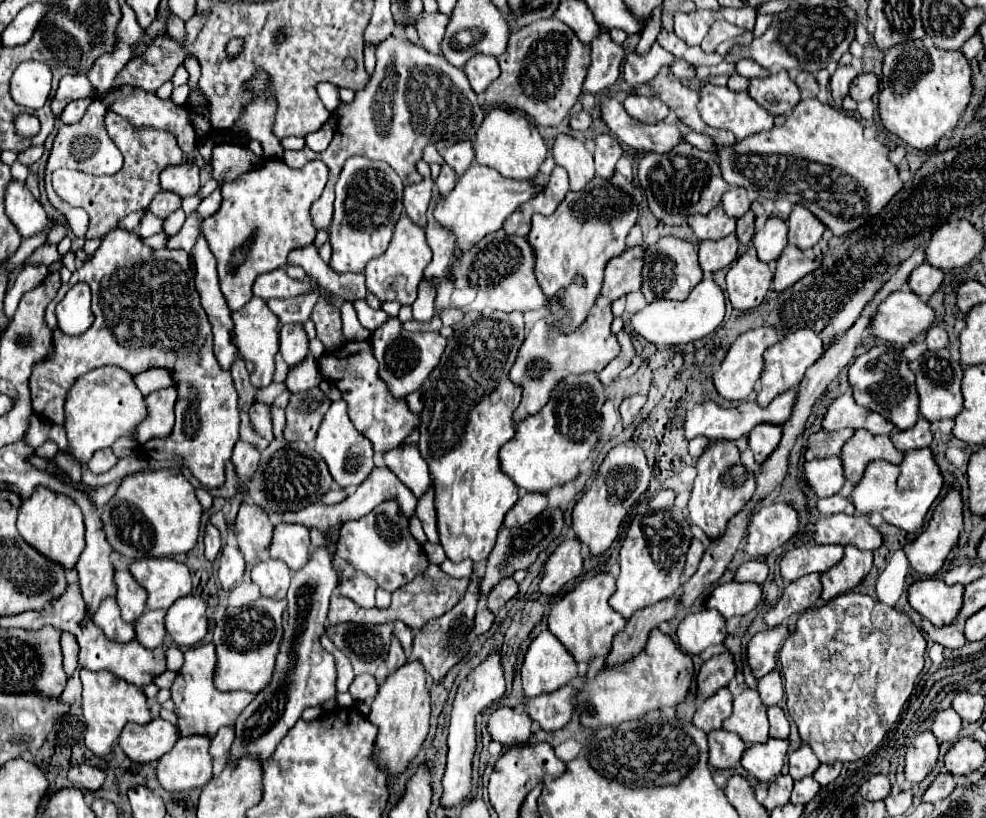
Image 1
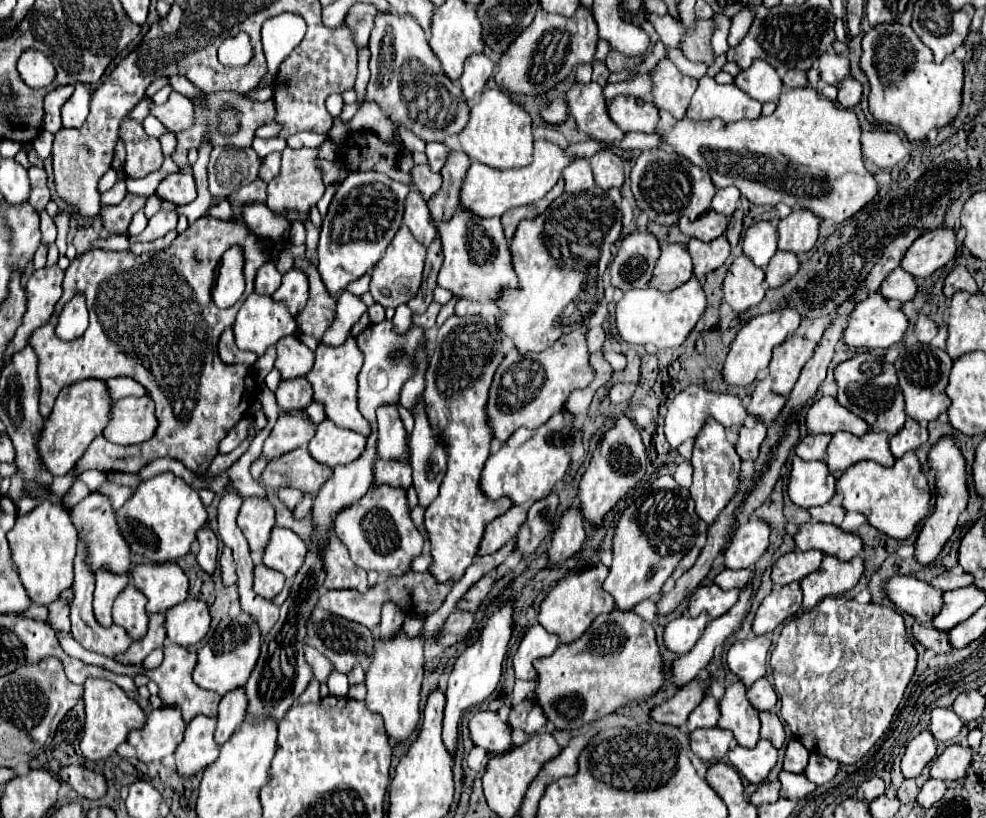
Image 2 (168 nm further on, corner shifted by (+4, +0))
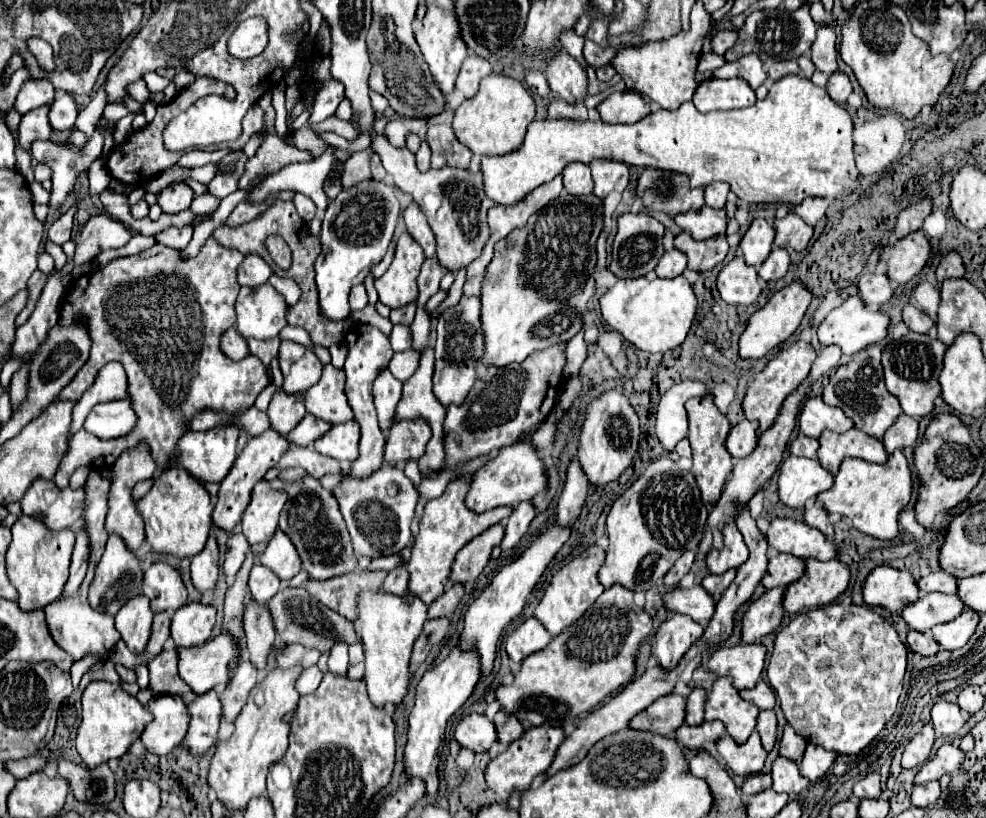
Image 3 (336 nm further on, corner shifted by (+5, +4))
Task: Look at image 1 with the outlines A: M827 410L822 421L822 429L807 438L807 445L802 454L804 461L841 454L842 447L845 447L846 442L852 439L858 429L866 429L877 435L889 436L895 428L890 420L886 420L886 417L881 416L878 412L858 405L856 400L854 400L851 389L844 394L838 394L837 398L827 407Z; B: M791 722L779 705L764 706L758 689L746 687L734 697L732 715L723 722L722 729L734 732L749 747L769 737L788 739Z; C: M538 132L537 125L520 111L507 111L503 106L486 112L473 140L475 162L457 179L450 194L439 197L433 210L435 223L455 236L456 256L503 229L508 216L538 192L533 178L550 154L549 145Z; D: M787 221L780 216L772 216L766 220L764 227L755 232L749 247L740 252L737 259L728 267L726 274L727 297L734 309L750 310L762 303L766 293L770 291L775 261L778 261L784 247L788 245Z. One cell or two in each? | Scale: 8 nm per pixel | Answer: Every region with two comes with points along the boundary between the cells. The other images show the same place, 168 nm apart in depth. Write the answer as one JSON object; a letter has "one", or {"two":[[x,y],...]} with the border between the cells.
{"A":{"two":[[822,429],[835,430],[844,427],[856,429]]},"B":{"two":[[767,707],[766,717],[769,736]]},"C":{"two":[[475,161],[477,160],[497,170],[504,177],[532,180]]},"D":{"two":[[751,243],[757,256],[762,261],[772,264]]}}

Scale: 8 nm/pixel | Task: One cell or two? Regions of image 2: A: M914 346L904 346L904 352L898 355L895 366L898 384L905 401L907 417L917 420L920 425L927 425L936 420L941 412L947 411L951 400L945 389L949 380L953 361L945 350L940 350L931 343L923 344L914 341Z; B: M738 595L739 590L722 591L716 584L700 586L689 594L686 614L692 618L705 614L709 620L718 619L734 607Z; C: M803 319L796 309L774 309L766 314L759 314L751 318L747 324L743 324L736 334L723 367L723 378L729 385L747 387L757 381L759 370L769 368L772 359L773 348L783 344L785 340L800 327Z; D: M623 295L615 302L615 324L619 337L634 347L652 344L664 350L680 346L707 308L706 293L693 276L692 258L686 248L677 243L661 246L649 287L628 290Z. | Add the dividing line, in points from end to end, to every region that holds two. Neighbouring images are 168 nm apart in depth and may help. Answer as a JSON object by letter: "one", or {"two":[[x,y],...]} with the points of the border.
{"A":"one","B":"one","C":"one","D":{"two":[[692,276],[669,291],[649,287]]}}

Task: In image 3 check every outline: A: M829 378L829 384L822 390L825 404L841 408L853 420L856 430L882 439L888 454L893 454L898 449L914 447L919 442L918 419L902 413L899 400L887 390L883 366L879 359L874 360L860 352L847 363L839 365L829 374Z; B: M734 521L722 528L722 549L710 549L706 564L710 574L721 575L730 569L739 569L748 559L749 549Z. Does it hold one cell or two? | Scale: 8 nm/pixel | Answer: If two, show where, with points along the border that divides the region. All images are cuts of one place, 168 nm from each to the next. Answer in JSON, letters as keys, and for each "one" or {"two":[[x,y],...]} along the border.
{"A":{"two":[[901,412],[881,436],[882,438]]},"B":"one"}

